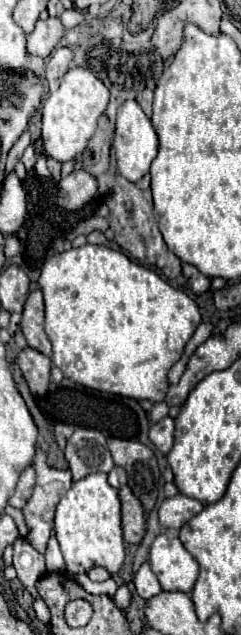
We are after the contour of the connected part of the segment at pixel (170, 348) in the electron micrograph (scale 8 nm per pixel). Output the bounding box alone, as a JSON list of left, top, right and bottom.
[38,244,202,402]

